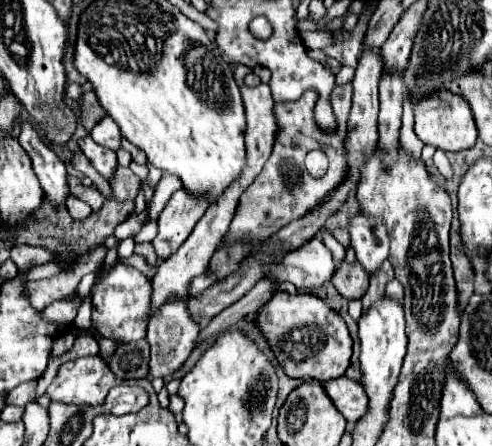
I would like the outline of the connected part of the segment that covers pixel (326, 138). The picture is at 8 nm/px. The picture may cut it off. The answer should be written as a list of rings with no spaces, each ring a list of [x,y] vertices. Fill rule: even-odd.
[[[351,83],[335,85],[329,95],[329,101],[331,101],[331,107],[335,113],[335,121],[337,121],[335,133],[325,133],[317,125],[313,109],[315,109],[315,103],[319,101],[319,95],[313,89],[305,91],[301,95],[301,99],[297,99],[297,101],[275,105],[275,117],[277,117],[277,123],[281,129],[277,133],[273,153],[267,159],[267,163],[263,165],[263,171],[257,175],[257,179],[241,195],[235,217],[229,225],[227,235],[223,235],[219,247],[225,247],[225,243],[233,245],[233,243],[265,241],[267,237],[277,233],[287,223],[303,217],[307,211],[317,207],[321,203],[321,199],[343,181],[343,177],[345,177],[345,145],[343,145],[343,141],[345,141],[345,133],[347,133],[351,95],[353,95]],[[313,149],[321,149],[329,157],[329,171],[321,179],[311,177],[303,165],[305,155]]]

